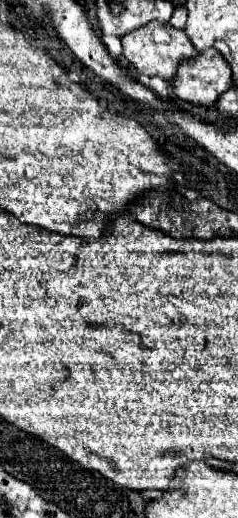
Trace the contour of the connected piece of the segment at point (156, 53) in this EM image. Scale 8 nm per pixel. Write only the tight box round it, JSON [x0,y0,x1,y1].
[122,21,198,81]

